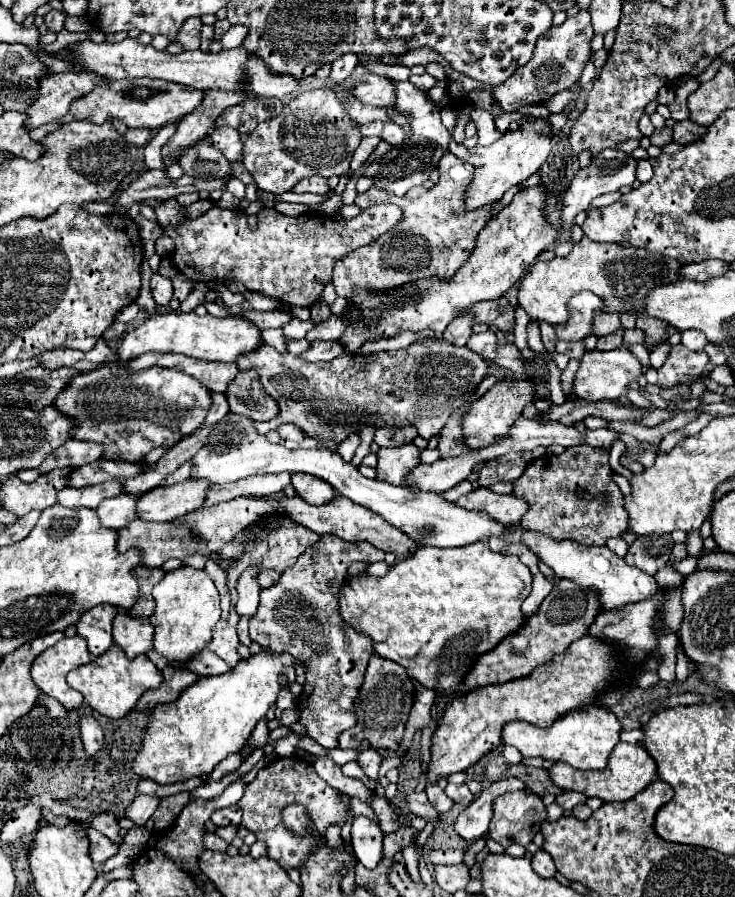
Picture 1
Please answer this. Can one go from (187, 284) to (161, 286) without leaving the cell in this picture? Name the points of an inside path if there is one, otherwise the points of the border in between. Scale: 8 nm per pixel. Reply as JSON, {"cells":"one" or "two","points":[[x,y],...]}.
{"cells":"two","points":[[169,309],[171,299],[173,299],[174,295],[172,278]]}

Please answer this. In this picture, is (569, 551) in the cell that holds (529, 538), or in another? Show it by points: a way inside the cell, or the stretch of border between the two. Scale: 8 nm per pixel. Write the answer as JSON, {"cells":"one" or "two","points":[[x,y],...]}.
{"cells":"one","points":[[548,550]]}

